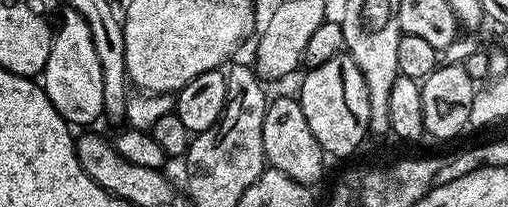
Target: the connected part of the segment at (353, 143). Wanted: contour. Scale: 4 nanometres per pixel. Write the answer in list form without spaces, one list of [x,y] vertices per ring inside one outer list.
[[[342,54],[331,58],[331,62],[323,62],[323,66],[308,69],[304,74],[306,76],[301,84],[299,99],[303,106],[303,115],[307,117],[307,126],[311,134],[315,134],[315,142],[319,142],[319,146],[330,157],[351,155],[364,142],[365,136],[370,135],[371,102],[367,98],[367,82],[363,82],[359,66],[350,56]]]

